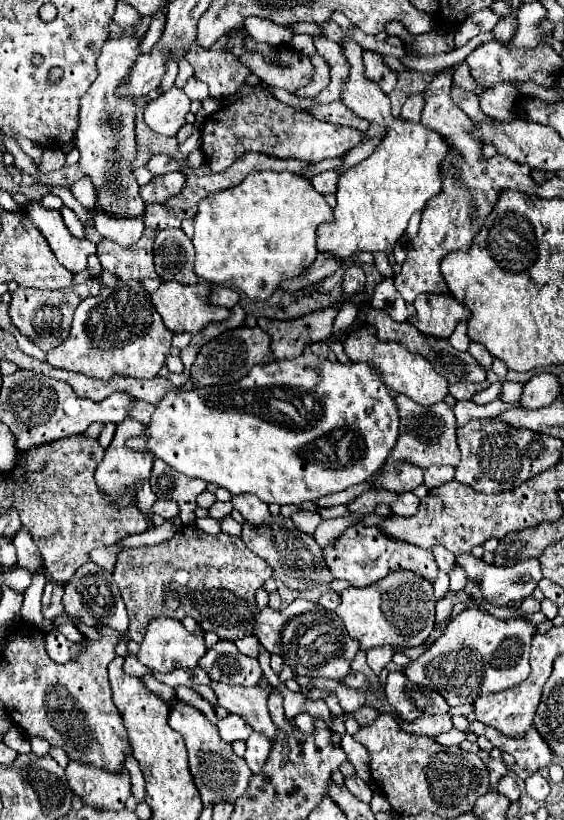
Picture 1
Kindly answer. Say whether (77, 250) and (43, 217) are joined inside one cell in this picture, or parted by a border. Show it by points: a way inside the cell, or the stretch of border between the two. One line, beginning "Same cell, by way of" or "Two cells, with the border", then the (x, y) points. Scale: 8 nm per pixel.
Same cell, by way of (61, 236)

